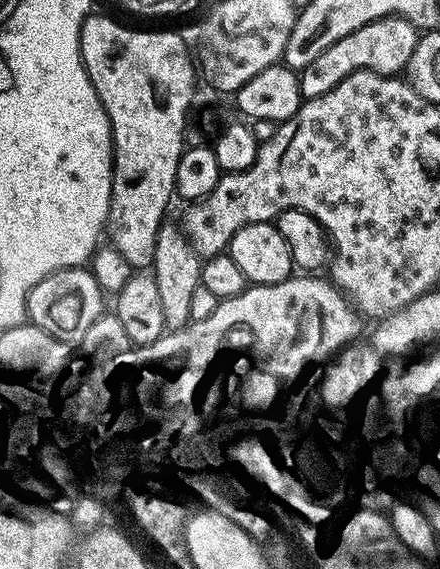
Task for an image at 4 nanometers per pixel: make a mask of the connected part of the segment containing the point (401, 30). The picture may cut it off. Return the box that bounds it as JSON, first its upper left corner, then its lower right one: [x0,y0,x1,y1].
[300,17,420,99]

